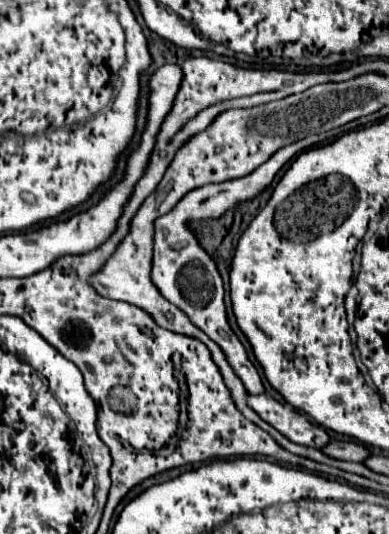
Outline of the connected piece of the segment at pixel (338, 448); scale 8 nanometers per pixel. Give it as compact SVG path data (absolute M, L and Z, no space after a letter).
M333 440L329 446L321 448L327 456L339 458L339 460L351 460L351 462L363 462L369 458L369 450L363 444L357 442L343 442L343 440Z

